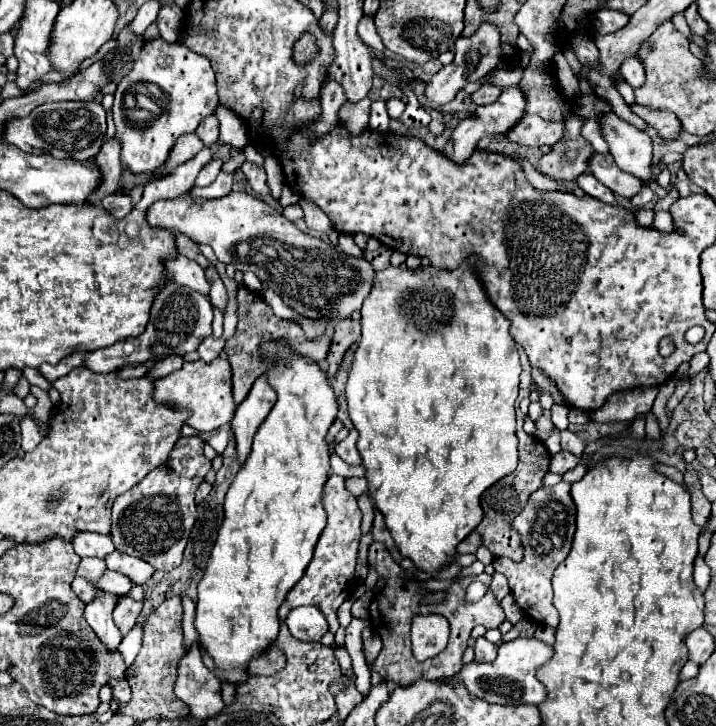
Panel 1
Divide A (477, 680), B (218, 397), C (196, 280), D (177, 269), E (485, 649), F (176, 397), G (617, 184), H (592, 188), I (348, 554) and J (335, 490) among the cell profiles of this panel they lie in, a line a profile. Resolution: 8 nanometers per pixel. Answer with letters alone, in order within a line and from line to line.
A
B F
C D
E
G
H
I J

